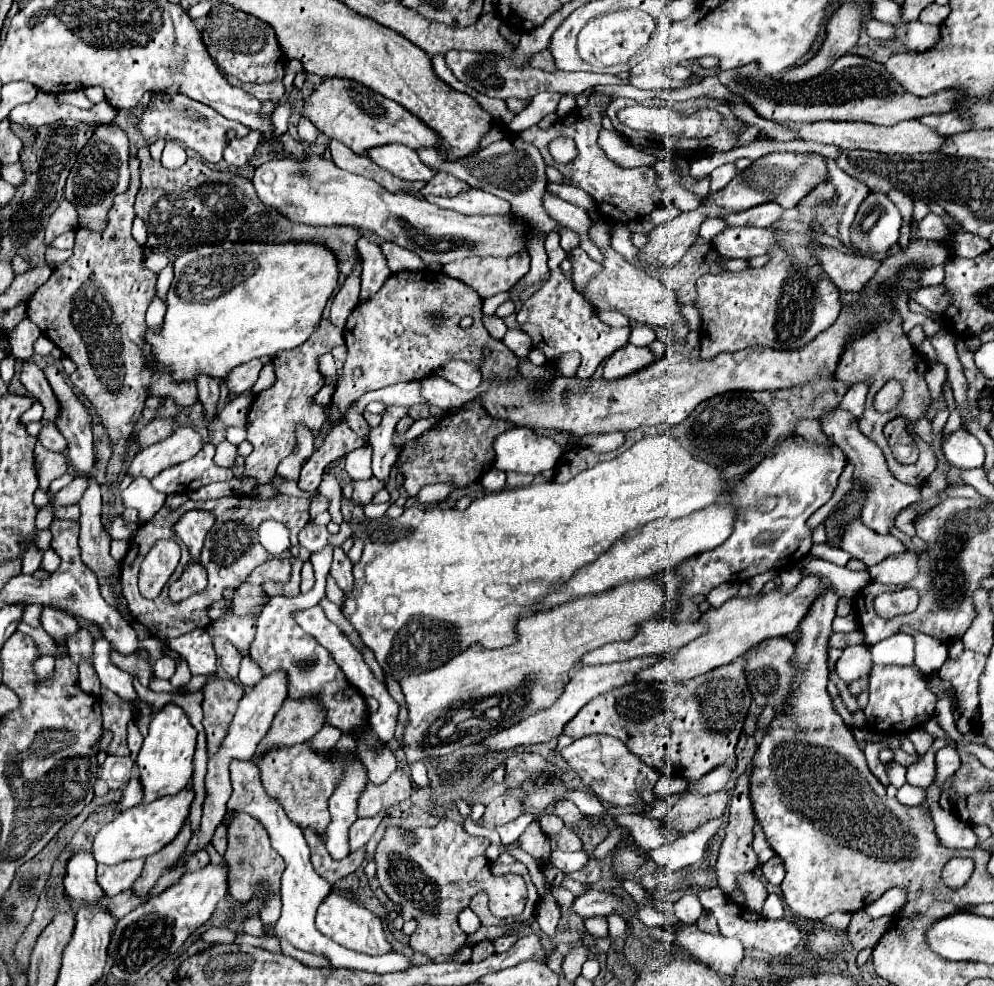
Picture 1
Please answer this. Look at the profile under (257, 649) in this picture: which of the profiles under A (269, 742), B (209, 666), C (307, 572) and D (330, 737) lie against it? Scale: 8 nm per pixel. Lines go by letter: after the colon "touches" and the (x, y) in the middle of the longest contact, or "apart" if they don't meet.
A: touches (314, 701)
B: apart
C: touches (315, 578)
D: touches (334, 726)

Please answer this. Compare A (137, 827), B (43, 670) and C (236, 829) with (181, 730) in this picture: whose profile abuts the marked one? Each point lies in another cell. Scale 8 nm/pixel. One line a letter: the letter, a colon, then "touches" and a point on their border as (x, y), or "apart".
A: touches (165, 795)
B: apart
C: apart

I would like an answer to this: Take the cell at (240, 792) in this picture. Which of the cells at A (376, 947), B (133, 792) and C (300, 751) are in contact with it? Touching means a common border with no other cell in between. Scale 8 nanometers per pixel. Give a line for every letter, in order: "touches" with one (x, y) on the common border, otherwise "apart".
A: touches (337, 942)
B: apart
C: touches (279, 802)

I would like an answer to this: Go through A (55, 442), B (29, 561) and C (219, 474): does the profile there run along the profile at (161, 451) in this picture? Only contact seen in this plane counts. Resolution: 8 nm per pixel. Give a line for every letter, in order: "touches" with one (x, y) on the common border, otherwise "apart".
A: apart
B: apart
C: touches (177, 464)

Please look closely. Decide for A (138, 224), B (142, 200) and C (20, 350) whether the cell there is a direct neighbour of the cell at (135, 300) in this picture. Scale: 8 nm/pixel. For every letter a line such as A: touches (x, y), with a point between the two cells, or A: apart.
A: touches (133, 236)
B: touches (139, 184)
C: touches (35, 324)

